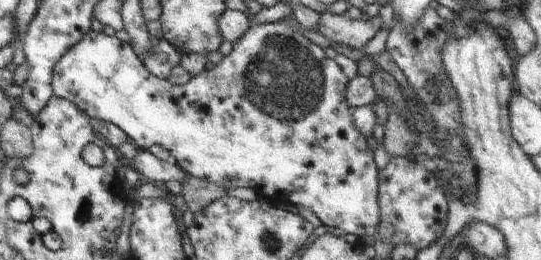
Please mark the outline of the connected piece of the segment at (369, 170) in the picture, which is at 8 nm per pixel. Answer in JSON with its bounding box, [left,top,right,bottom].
[51,19,379,239]

